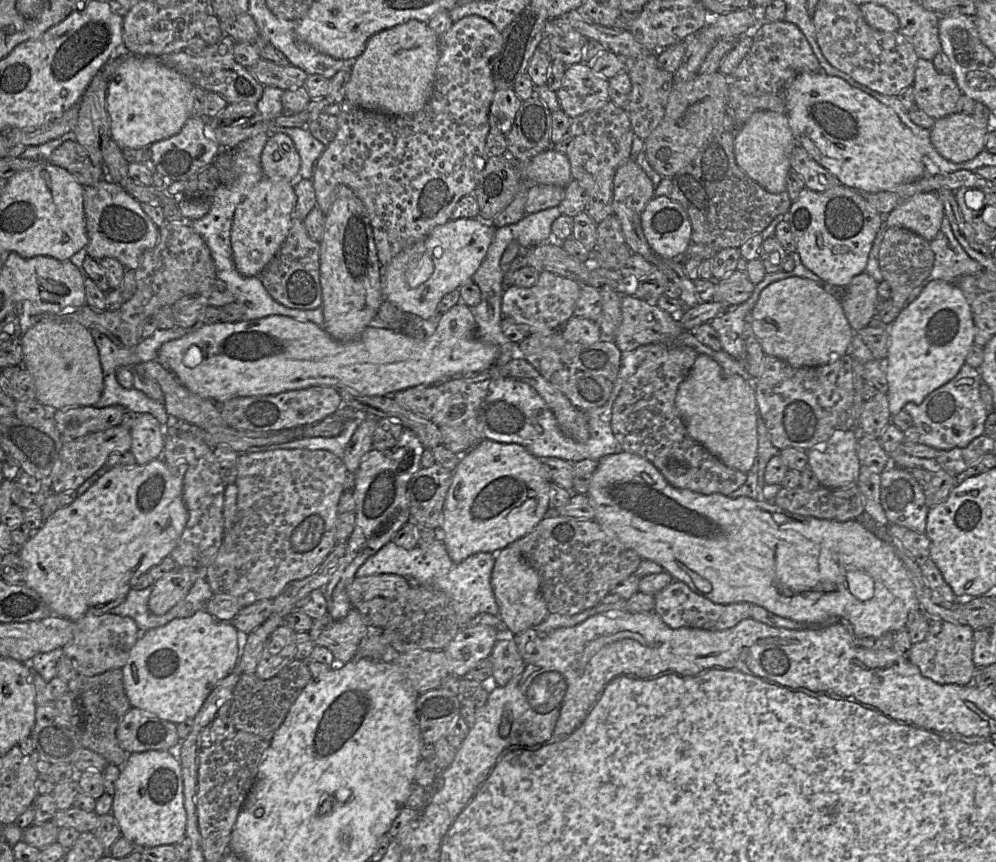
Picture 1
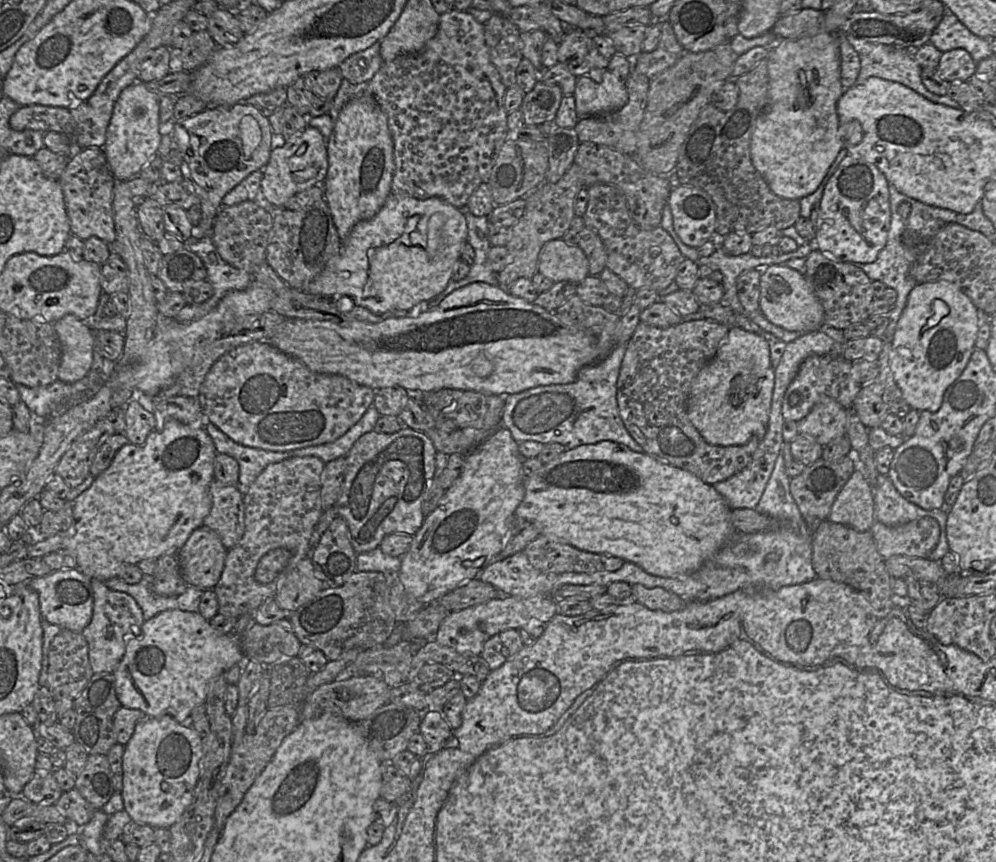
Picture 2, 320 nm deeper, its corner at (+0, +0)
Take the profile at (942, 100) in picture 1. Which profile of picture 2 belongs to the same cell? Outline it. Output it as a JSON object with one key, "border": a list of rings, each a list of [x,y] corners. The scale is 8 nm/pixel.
{"border":[[[964,49],[942,52],[937,66],[939,76],[949,82],[967,82],[975,74],[976,64]]]}

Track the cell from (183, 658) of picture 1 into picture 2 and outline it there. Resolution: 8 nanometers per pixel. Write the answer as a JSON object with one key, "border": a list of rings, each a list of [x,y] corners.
{"border":[[[160,612],[145,621],[140,635],[129,641],[114,671],[117,698],[123,707],[141,710],[151,717],[169,715],[182,723],[195,706],[206,703],[210,682],[245,656],[242,635],[219,633],[199,612]]]}

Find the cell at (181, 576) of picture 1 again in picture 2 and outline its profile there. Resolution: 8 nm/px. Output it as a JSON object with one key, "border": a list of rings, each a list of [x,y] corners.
{"border":[[[206,526],[195,529],[178,551],[180,572],[186,584],[213,589],[221,577],[227,552],[215,531]]]}

